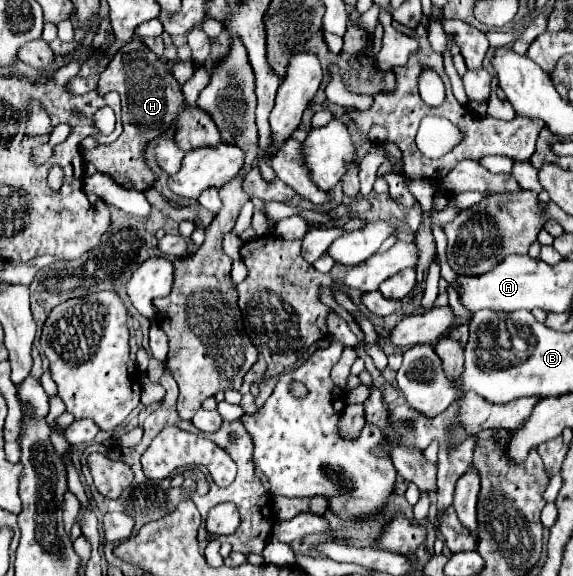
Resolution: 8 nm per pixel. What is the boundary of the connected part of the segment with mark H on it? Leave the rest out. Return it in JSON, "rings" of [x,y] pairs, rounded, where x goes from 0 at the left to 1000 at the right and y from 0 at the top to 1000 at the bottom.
{"rings":[[[229,69],[208,83],[173,135],[173,160],[204,156],[211,167],[215,233],[197,250],[169,250],[159,240],[141,247],[145,278],[159,281],[176,302],[194,306],[208,323],[225,330],[260,330],[271,319],[271,302],[253,281],[257,250],[291,226],[305,226],[305,250],[319,260],[368,253],[382,247],[382,226],[368,201],[347,184],[326,184],[316,146],[298,132],[291,111],[267,94],[246,69]]]}

